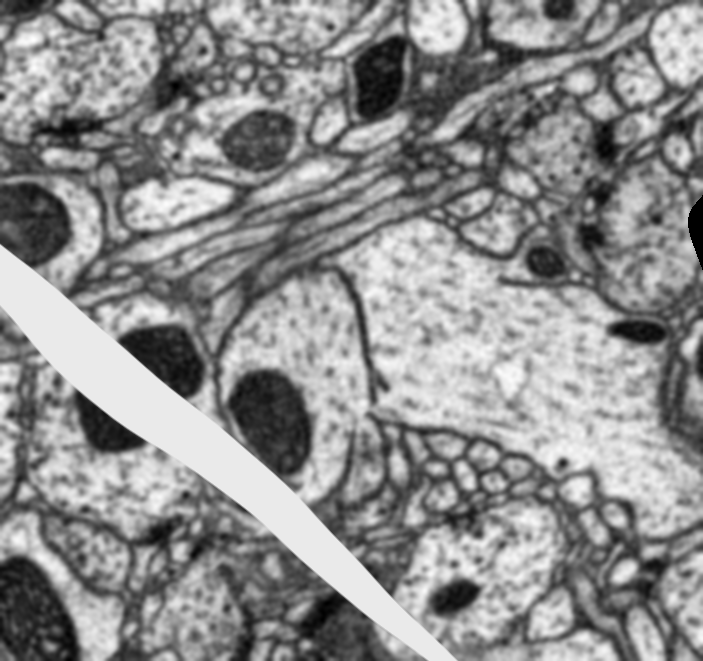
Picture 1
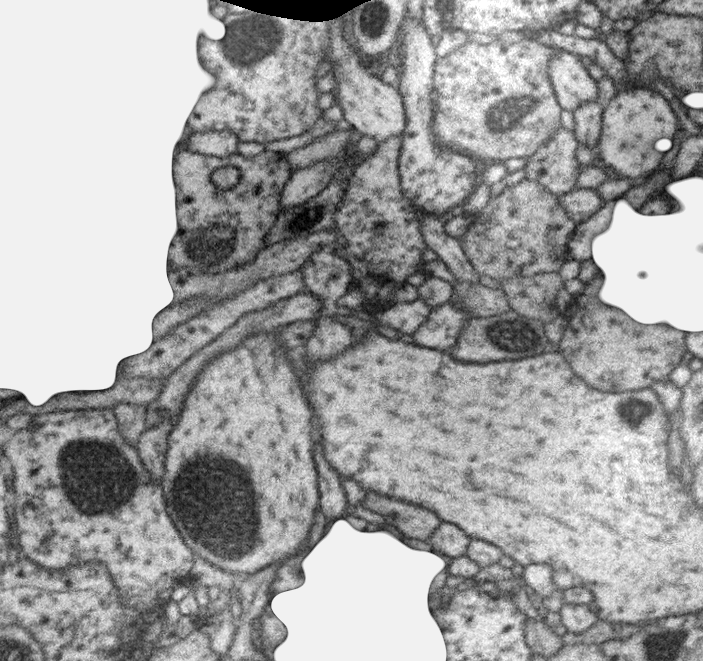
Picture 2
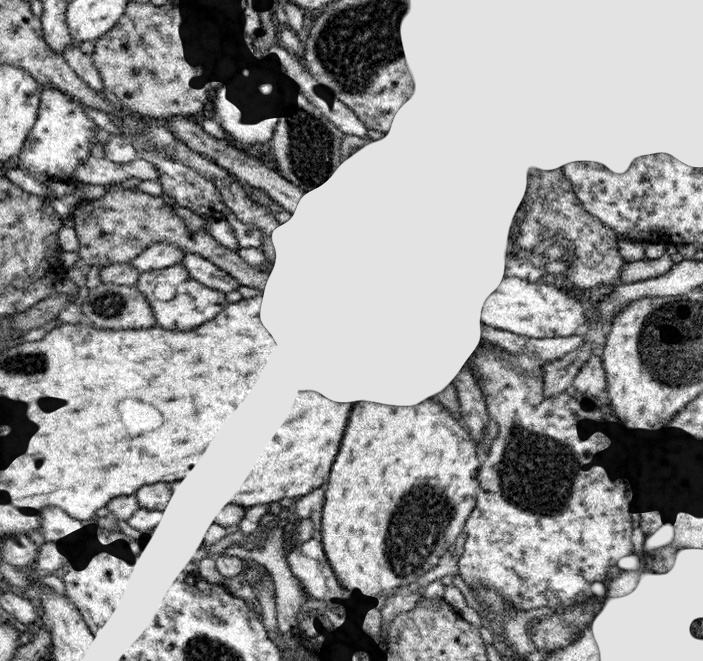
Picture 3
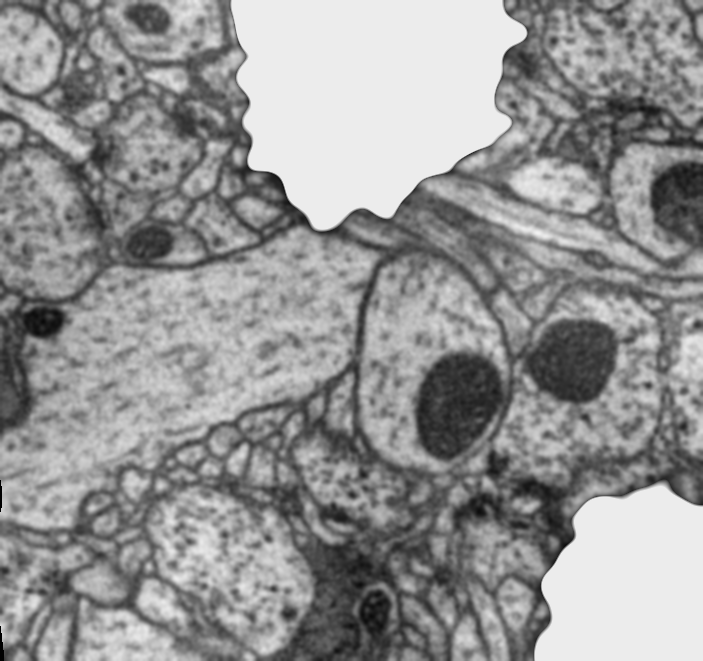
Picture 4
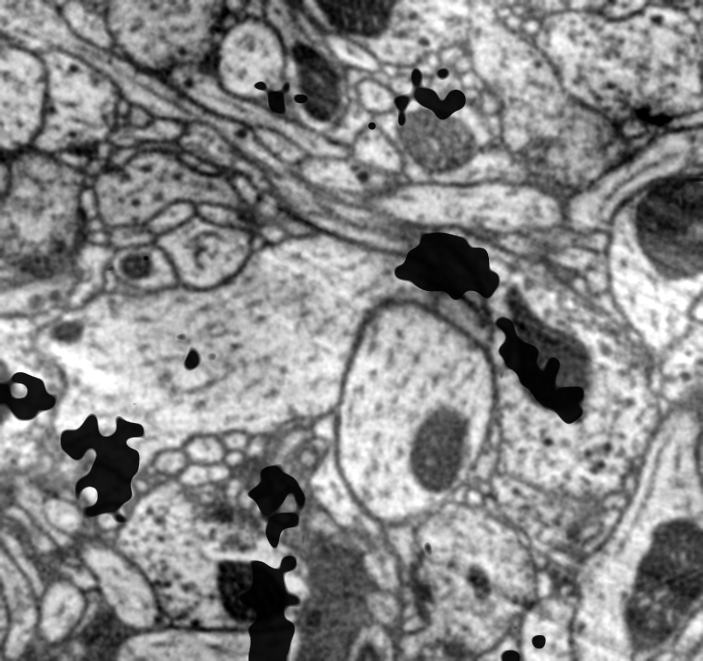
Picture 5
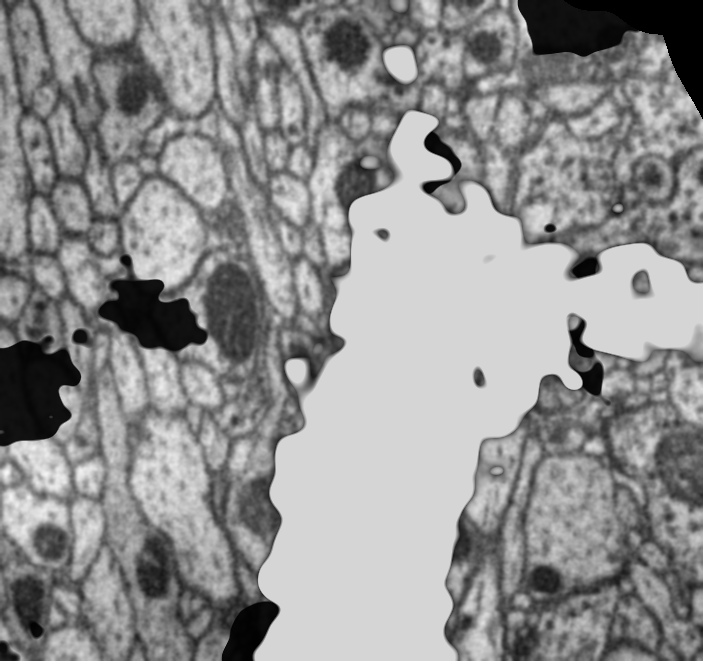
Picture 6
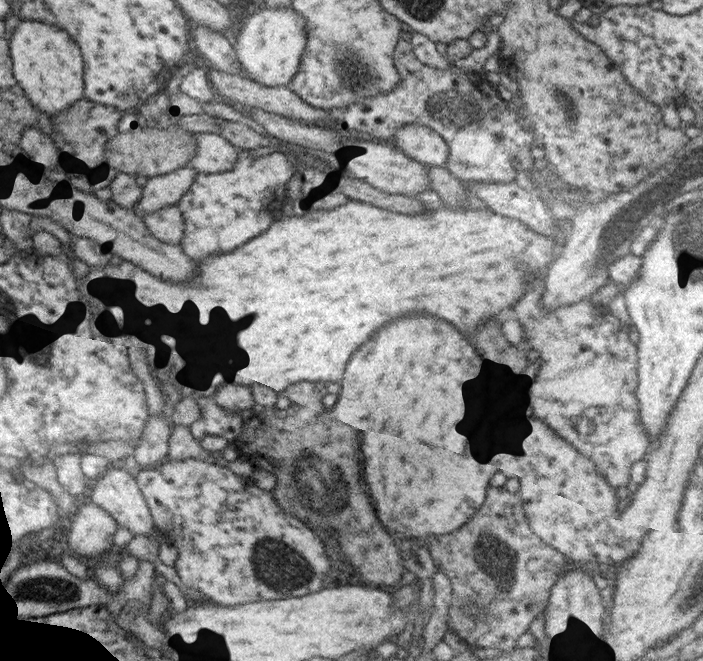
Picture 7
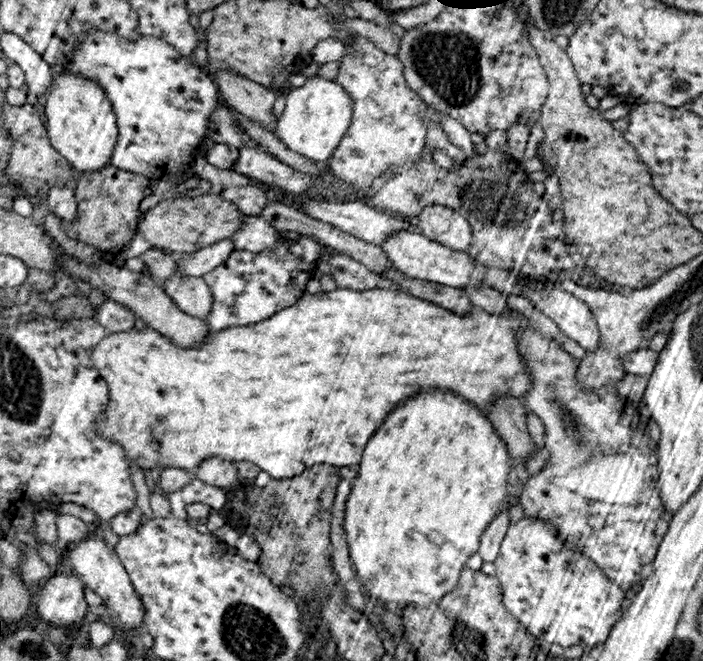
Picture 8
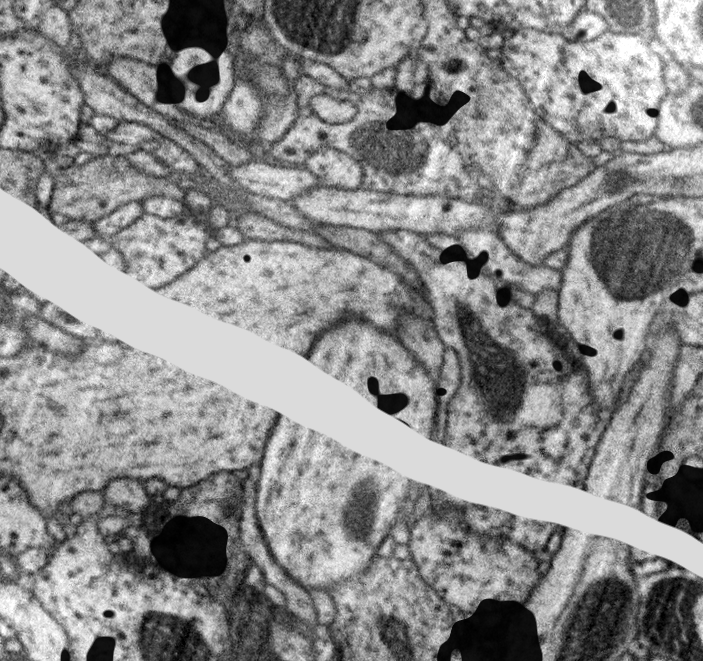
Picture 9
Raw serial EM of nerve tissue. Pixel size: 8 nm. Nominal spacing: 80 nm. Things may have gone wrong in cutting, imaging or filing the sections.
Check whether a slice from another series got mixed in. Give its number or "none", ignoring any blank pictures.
6

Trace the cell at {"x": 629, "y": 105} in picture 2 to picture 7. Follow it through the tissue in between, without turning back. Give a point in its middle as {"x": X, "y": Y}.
{"x": 50, "y": 66}

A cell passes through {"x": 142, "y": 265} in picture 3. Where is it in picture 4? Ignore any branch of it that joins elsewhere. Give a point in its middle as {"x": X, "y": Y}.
{"x": 202, "y": 181}

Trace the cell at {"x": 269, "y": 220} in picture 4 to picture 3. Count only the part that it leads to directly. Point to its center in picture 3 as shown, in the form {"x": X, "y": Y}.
{"x": 211, "y": 275}

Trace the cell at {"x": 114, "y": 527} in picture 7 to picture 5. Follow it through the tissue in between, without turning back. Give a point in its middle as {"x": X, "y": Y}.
{"x": 63, "y": 605}

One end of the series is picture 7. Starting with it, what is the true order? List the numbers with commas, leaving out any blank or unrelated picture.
7, 8, 9, 5, 3, 1, 4, 2

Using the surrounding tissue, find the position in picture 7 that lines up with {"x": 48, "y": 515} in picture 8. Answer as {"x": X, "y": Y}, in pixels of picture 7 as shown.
{"x": 68, "y": 457}

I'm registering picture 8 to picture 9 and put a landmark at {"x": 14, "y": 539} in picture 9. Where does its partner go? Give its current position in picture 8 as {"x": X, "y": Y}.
{"x": 105, "y": 508}

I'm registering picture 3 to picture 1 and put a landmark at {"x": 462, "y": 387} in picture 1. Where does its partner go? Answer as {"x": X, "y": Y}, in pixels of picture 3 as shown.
{"x": 183, "y": 433}

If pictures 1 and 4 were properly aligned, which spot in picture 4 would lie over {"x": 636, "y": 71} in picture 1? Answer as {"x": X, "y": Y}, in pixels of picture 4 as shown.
{"x": 77, "y": 86}

